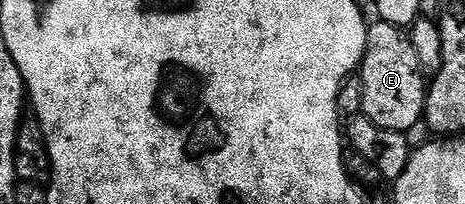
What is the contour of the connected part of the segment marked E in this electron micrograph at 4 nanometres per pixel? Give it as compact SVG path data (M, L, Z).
M390 23L374 24L369 27L369 40L359 68L363 85L361 114L383 129L406 131L425 114L427 79L421 74L419 57L415 57L415 45L411 45L408 34Z

